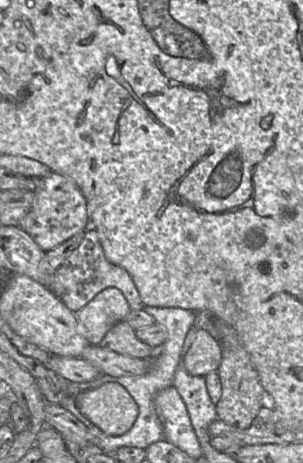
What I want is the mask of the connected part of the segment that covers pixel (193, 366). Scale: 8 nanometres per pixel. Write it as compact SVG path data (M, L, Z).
M195 328L196 337L184 357L184 366L193 376L217 372L222 359L218 341L206 330Z

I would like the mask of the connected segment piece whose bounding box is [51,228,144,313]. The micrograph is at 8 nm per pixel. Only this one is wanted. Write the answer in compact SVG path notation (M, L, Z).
M87 228L79 246L56 269L51 282L51 291L73 313L76 313L107 287L119 289L127 300L130 310L141 310L144 307L131 276L126 270L105 258L97 232L93 228Z

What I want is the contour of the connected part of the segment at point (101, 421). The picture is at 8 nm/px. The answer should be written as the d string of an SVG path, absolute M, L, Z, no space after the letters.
M115 382L81 392L75 397L75 403L87 420L111 436L128 432L139 414L138 406L129 392Z

